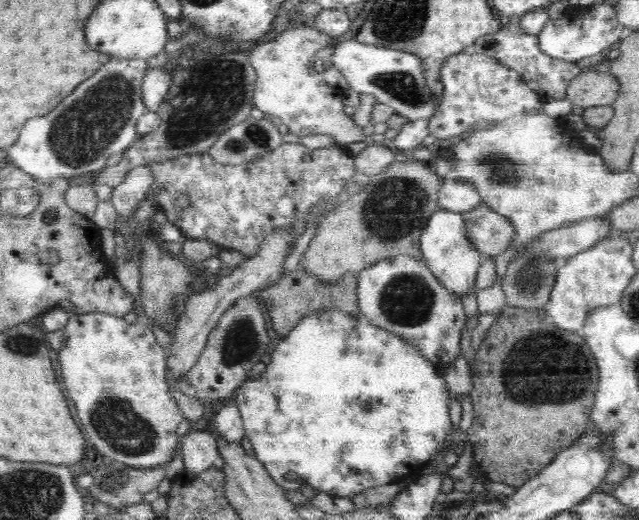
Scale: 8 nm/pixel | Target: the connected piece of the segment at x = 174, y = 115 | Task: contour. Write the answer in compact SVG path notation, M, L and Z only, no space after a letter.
M243 53L219 55L213 61L201 61L199 65L171 71L171 78L171 88L156 110L162 119L161 125L133 143L123 153L123 159L111 166L105 166L95 179L95 184L109 185L113 189L134 167L207 152L224 131L250 115L251 97L258 76L247 55Z

